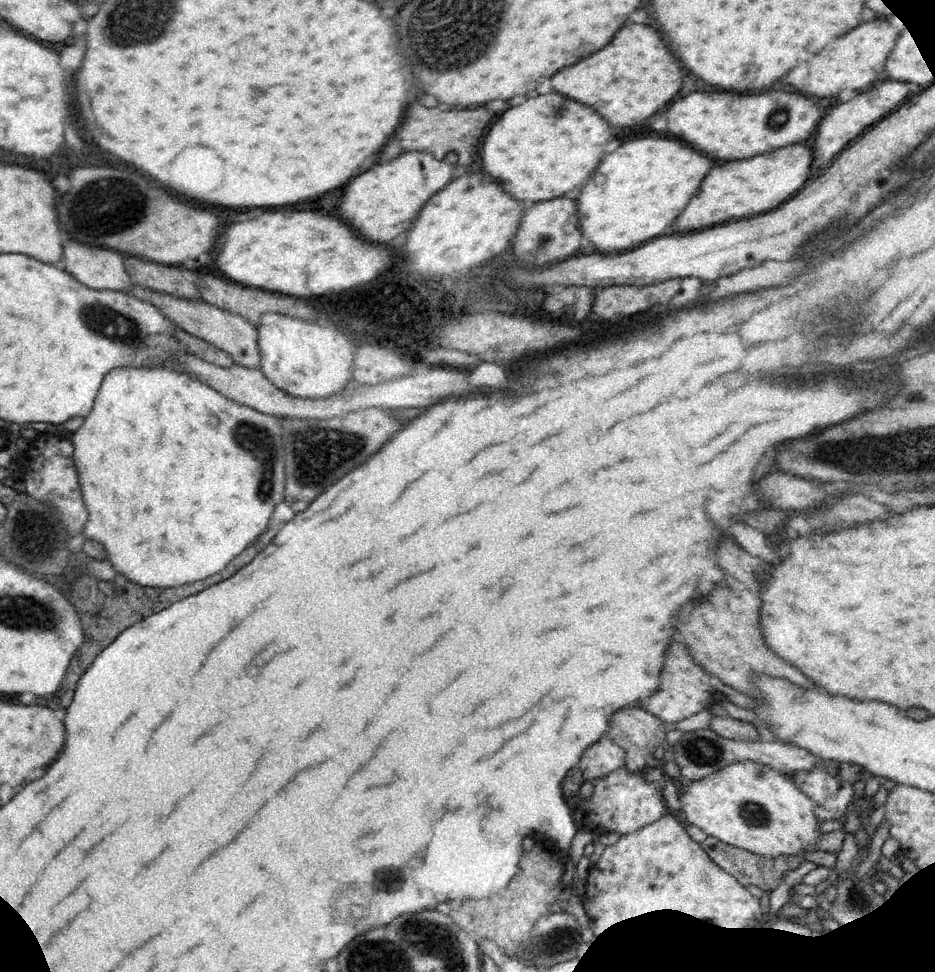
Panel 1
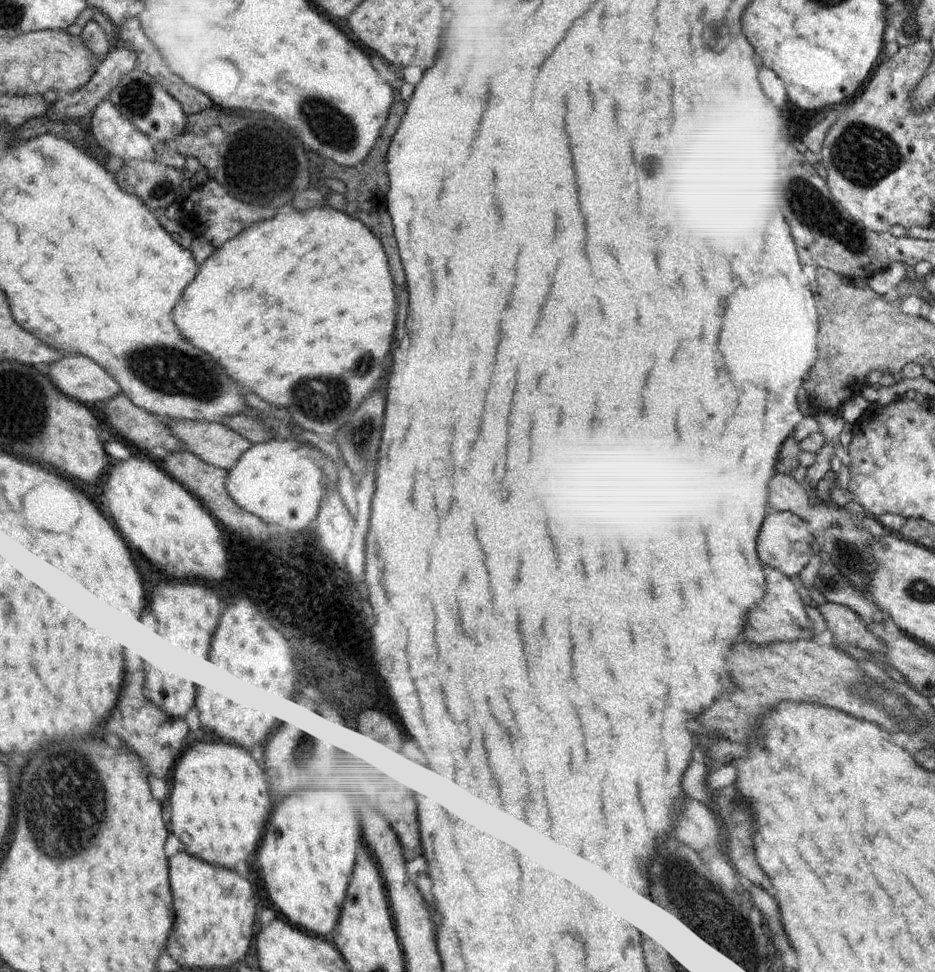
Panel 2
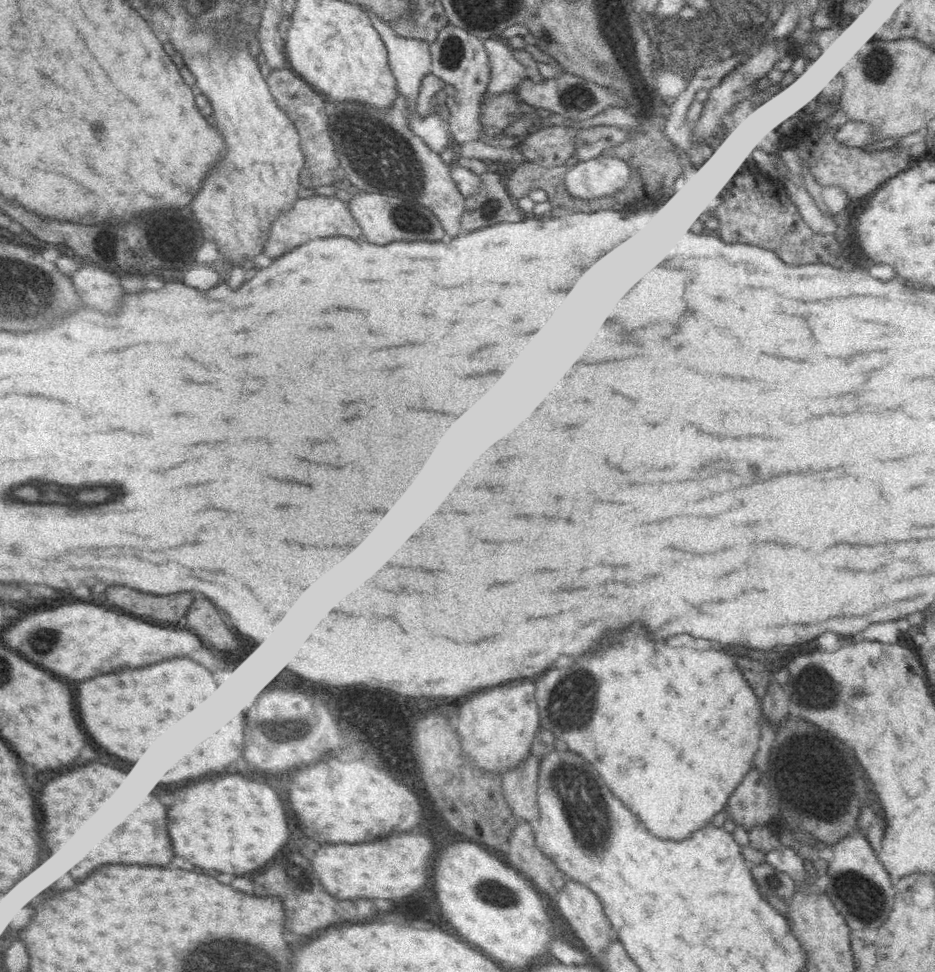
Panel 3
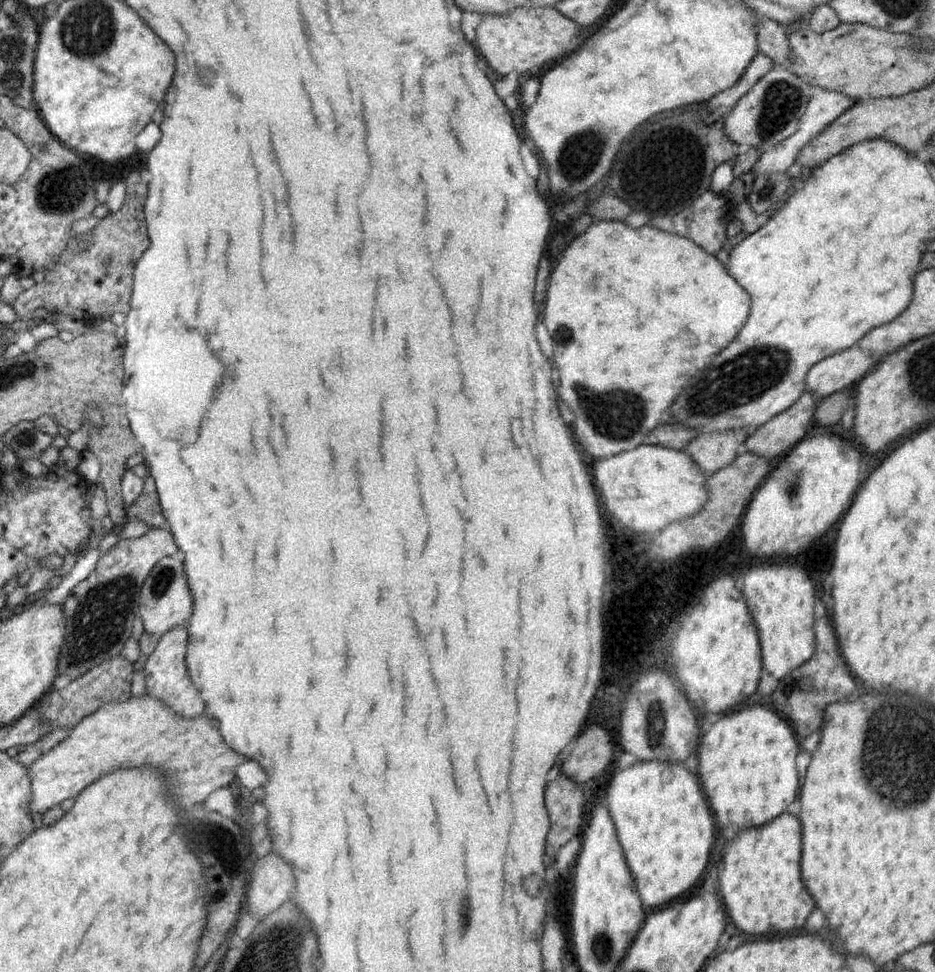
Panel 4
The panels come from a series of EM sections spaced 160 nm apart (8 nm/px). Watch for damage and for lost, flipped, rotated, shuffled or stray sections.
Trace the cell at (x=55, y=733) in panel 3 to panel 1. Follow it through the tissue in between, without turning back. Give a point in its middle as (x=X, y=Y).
(x=723, y=125)

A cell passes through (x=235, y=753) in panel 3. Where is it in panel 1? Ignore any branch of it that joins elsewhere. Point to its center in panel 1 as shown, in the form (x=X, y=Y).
(x=637, y=190)

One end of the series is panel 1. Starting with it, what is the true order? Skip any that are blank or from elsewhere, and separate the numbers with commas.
1, 2, 4, 3

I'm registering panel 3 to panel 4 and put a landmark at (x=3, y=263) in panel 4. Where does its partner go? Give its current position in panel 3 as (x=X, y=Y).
(x=757, y=96)

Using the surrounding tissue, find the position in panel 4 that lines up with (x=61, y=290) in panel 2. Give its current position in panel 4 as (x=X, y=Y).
(x=867, y=273)

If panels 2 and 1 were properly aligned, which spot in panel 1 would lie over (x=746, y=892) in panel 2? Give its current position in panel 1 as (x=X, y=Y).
(x=917, y=498)

